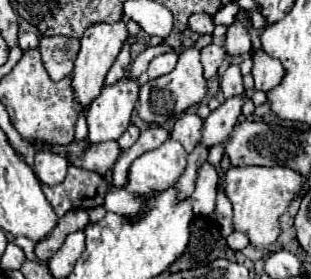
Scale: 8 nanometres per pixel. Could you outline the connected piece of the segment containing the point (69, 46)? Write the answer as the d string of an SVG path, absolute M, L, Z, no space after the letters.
M45 36L41 38L39 52L43 56L43 64L53 80L61 80L71 74L75 66L75 58L79 52L79 40L67 36Z

